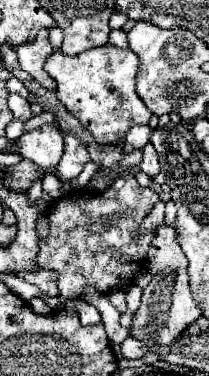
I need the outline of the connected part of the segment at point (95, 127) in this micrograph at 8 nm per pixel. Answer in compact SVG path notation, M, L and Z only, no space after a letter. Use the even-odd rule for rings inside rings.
M106 44L76 56L54 50L48 56L44 70L58 84L58 100L82 122L94 140L98 144L116 144L134 124L148 124L152 116L134 88L138 64L138 56L130 48L116 48Z

